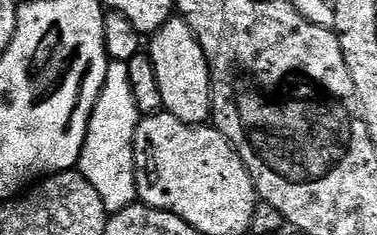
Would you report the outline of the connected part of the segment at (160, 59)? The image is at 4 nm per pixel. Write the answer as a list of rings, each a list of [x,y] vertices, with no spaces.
[[[180,16],[171,17],[148,42],[152,68],[156,68],[156,81],[160,84],[160,100],[165,113],[189,126],[201,126],[212,118],[210,95],[210,69],[204,56],[204,48],[196,40],[192,28]]]

